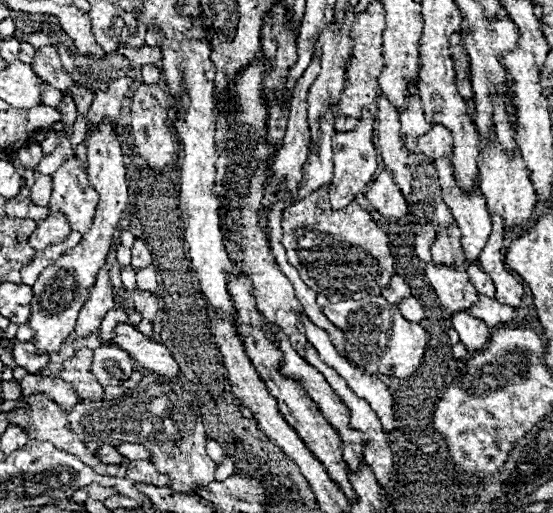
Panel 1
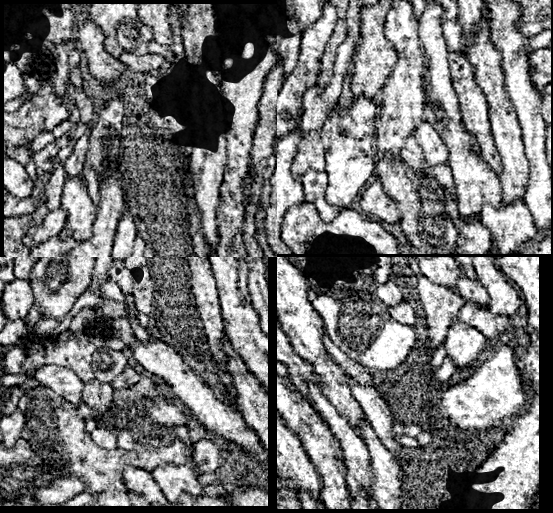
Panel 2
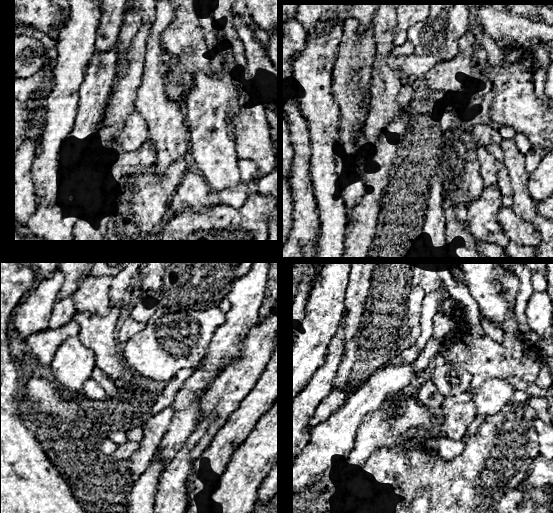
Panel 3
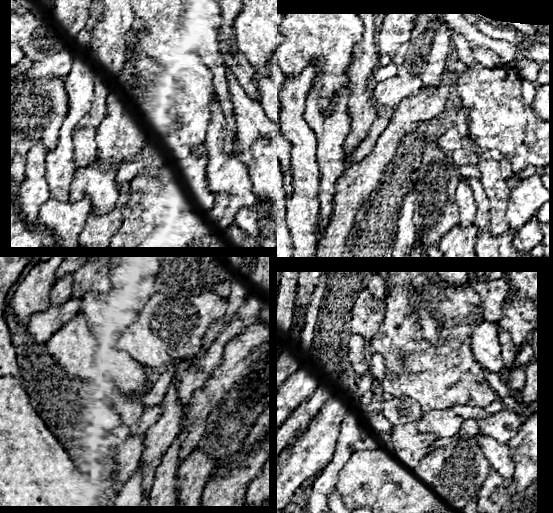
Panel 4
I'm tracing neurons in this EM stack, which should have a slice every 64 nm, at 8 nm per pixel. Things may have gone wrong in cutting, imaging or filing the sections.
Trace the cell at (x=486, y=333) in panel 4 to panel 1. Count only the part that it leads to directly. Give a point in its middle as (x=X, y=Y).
(x=13, y=301)

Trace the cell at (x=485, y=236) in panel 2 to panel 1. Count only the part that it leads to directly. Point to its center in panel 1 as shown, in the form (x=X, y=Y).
(x=470, y=212)

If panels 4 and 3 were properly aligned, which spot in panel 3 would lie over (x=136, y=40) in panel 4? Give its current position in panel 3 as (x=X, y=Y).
(x=155, y=25)

